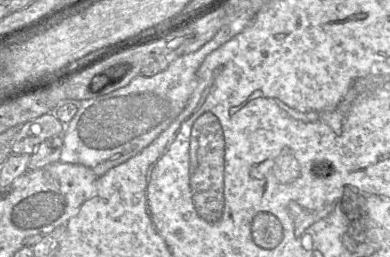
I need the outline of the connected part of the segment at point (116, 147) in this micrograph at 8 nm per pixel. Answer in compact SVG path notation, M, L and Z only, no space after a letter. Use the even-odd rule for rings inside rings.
M239 16L231 19L222 25L212 39L197 51L180 57L170 58L170 63L165 70L150 77L138 75L122 88L97 98L80 101L76 114L65 125L63 146L59 161L84 165L92 169L100 177L109 169L139 153L165 131L181 114L195 89L197 71L204 59L210 53L240 34L251 23L252 19L253 16Z

